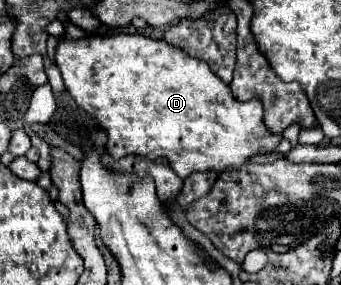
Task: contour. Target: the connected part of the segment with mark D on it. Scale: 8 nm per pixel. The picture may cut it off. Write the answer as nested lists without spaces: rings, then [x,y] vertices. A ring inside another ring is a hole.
[[[110,34],[110,36],[84,36],[78,40],[60,38],[54,60],[62,72],[64,86],[74,102],[94,118],[96,126],[106,130],[106,154],[120,160],[128,154],[144,158],[166,158],[180,178],[192,172],[216,170],[224,172],[230,166],[244,166],[248,156],[276,150],[280,134],[268,132],[262,122],[262,102],[238,102],[230,86],[224,84],[206,62],[190,58],[180,48],[168,46],[164,40],[152,40],[142,34]]]

